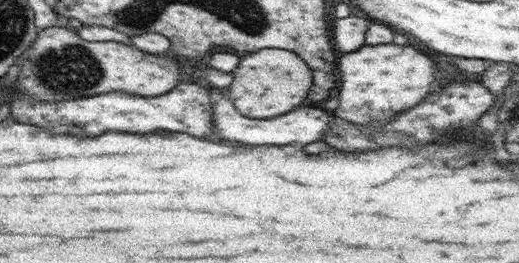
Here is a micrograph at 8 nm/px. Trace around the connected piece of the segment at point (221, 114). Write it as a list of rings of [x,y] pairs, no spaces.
[[[222,99],[218,103],[213,104],[213,122],[215,130],[222,139],[234,139],[240,143],[252,143],[252,145],[290,145],[290,143],[314,143],[314,141],[322,141],[324,135],[331,131],[331,117],[327,110],[316,107],[304,107],[304,109],[296,109],[290,111],[280,117],[272,117],[272,119],[250,119],[250,117],[242,117],[237,109],[234,109],[230,99]]]

